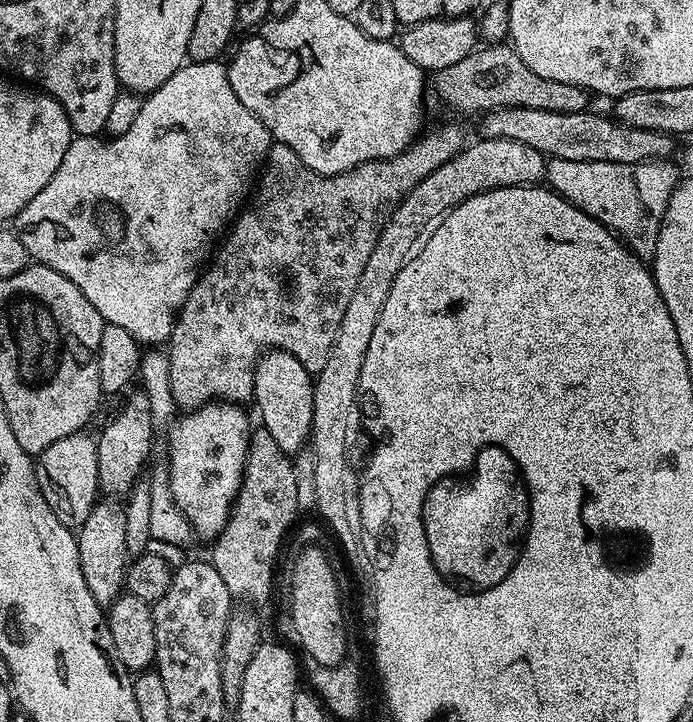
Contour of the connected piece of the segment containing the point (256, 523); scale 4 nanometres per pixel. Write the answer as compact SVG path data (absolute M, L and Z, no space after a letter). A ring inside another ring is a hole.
M257 427L248 440L244 477L232 506L232 515L210 544L210 562L214 570L218 570L222 582L226 582L226 590L230 590L237 601L249 600L252 606L264 604L272 592L276 555L284 544L284 535L291 530L292 523L294 528L300 512L295 469L293 457L274 442L270 430Z

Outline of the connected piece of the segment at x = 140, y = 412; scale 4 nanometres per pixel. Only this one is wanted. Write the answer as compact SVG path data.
M143 390L127 393L128 401L116 412L116 417L101 430L96 440L98 454L98 482L100 491L108 498L124 498L141 479L140 467L152 452L152 428L154 418L150 414L150 402Z

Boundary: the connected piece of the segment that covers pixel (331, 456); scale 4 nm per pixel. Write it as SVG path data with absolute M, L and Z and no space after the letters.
M476 138L476 141L461 148L460 153L438 166L434 174L426 174L422 182L405 194L403 200L396 205L392 215L384 222L380 230L380 237L366 262L366 270L362 270L362 278L358 278L358 286L354 286L354 294L346 306L346 314L342 314L342 326L336 335L330 358L326 366L315 377L312 389L314 390L314 418L312 419L312 434L310 437L310 450L314 454L314 494L316 495L315 511L320 512L319 519L344 543L348 556L358 567L369 567L368 557L364 554L364 543L360 541L360 506L354 502L354 488L350 483L350 469L348 455L354 442L354 430L359 421L358 393L360 391L360 375L362 362L366 362L366 346L370 346L370 338L374 335L374 326L380 317L382 306L390 294L390 286L394 286L394 278L398 278L398 270L409 262L414 262L418 254L426 246L428 235L432 233L438 221L452 208L457 208L466 198L489 192L495 188L527 188L536 186L545 179L546 158L538 150L526 146L526 142L510 142L510 138Z

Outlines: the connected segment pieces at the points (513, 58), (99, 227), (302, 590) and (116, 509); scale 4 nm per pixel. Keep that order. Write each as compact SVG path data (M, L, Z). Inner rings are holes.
M504 42L477 47L475 52L462 58L462 62L454 62L454 66L435 73L434 80L437 94L456 112L483 114L499 108L529 108L574 114L589 107L590 96L584 89L534 74L534 70L518 58L516 49Z
M220 60L186 62L177 72L170 74L170 78L166 78L162 86L143 97L138 118L134 118L134 123L130 125L130 130L126 130L126 134L111 138L105 138L103 135L75 137L72 145L66 150L66 155L62 157L62 166L54 170L54 178L50 178L50 182L46 182L46 186L42 186L42 190L38 190L38 194L34 194L34 198L30 198L30 202L26 202L24 209L16 215L15 234L22 242L22 246L26 246L29 257L35 263L58 270L58 274L70 278L70 282L78 286L78 290L86 294L90 306L98 310L105 324L122 326L122 330L134 334L134 338L140 341L141 345L163 345L172 337L176 314L186 302L192 287L196 285L196 277L200 275L206 257L213 251L225 229L235 221L238 213L245 207L253 191L254 181L262 165L267 161L268 150L273 143L266 126L261 124L254 114L250 114L250 110L246 110L242 102L238 102L238 94L234 94L230 86L227 67Z
M308 546L292 568L292 612L290 619L298 634L296 642L304 647L307 658L313 664L336 667L345 663L348 652L348 632L344 629L344 604L340 601L340 584L336 572L323 552L323 547Z
M101 499L94 510L90 510L90 518L82 522L75 538L78 566L82 566L86 590L90 590L90 594L94 594L94 602L98 602L98 606L106 610L125 591L124 579L130 563L126 550L126 514L123 507L111 499Z

